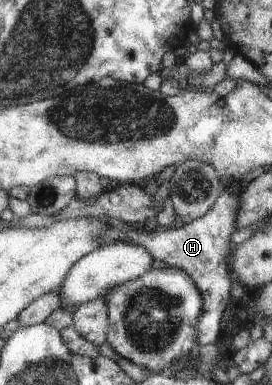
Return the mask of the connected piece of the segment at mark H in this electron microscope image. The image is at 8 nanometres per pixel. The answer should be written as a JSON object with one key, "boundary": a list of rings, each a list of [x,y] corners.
{"boundary":[[[231,177],[231,181],[221,189],[215,203],[201,216],[179,226],[178,228],[164,228],[158,231],[144,229],[114,229],[108,226],[105,229],[104,239],[100,246],[113,241],[129,241],[140,245],[153,257],[164,261],[167,266],[173,266],[189,274],[196,283],[197,289],[203,294],[203,311],[197,320],[197,345],[215,343],[219,335],[221,313],[229,299],[229,273],[227,273],[227,251],[229,251],[229,235],[233,233],[233,219],[237,219],[237,212],[241,205],[241,189],[245,189],[245,182],[240,177]]]}

